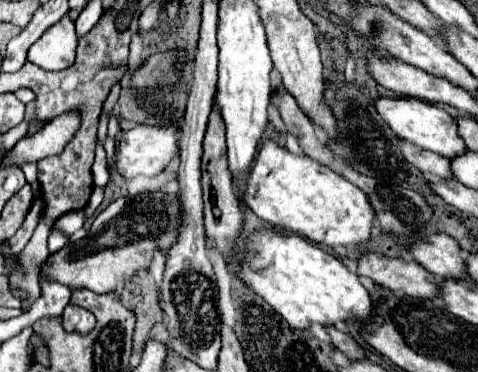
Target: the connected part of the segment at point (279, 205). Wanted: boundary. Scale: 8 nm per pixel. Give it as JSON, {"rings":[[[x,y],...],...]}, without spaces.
{"rings":[[[266,139],[262,143],[262,149],[258,151],[258,157],[246,177],[246,193],[244,193],[244,203],[266,223],[272,227],[302,235],[310,239],[312,243],[324,243],[326,247],[334,245],[358,245],[366,239],[370,239],[372,233],[372,205],[368,205],[366,193],[352,185],[348,179],[342,175],[334,173],[320,161],[314,161],[304,155],[294,155],[274,139]]]}

